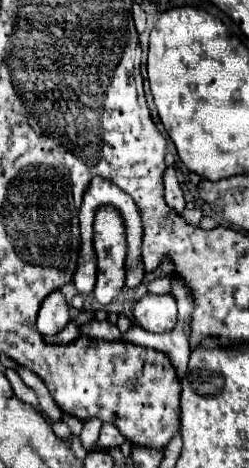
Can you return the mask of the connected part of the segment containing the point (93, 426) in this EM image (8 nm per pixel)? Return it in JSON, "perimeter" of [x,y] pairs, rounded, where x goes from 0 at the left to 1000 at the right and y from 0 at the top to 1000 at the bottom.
{"perimeter":[[[398,895],[341,900],[333,921],[325,921],[317,934],[325,934],[325,947],[333,947],[333,955],[349,964],[365,964],[398,947],[398,917],[406,917],[406,908],[414,908],[414,900],[398,900]]]}

